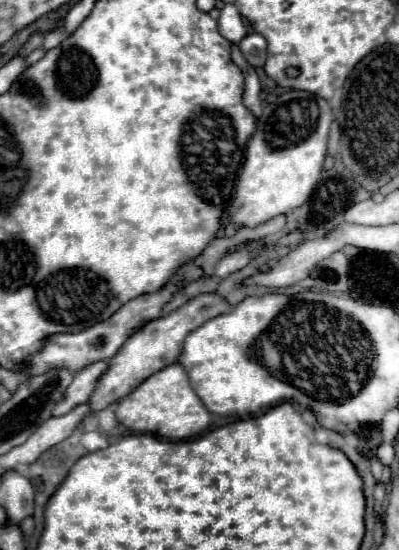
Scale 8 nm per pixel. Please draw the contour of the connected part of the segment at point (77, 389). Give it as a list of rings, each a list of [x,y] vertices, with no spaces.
[[[97,361],[87,365],[83,371],[79,371],[71,383],[71,387],[67,389],[67,395],[63,395],[63,399],[55,405],[55,413],[53,415],[65,415],[69,413],[73,407],[77,407],[79,403],[89,401],[91,393],[97,387],[97,381],[101,379],[101,375],[107,371],[107,361]]]

